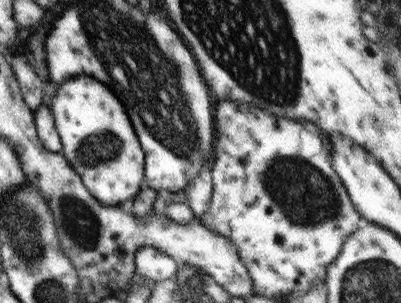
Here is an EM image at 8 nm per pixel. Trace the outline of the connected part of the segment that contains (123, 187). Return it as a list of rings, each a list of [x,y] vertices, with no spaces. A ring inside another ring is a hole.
[[[81,75],[57,86],[50,109],[62,142],[61,153],[78,172],[89,194],[103,206],[117,207],[135,198],[145,185],[145,153],[129,115],[113,92],[105,84]]]

